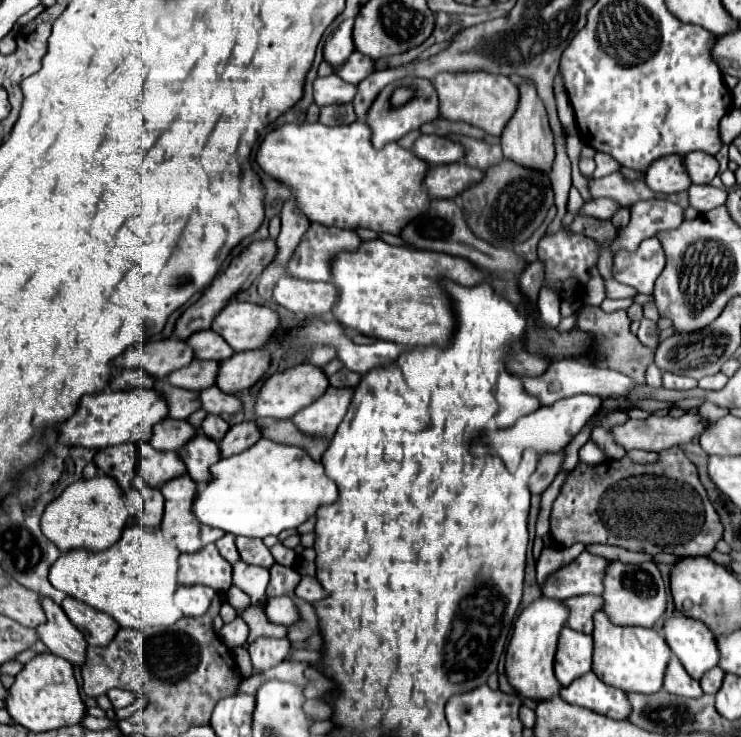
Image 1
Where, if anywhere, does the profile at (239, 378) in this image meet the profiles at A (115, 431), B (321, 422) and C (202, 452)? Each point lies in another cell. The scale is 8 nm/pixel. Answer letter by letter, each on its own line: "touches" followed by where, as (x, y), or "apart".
A: apart
B: apart
C: apart

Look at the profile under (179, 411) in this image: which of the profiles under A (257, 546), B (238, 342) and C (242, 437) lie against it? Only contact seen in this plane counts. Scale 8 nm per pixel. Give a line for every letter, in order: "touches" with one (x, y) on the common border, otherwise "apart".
A: apart
B: apart
C: apart

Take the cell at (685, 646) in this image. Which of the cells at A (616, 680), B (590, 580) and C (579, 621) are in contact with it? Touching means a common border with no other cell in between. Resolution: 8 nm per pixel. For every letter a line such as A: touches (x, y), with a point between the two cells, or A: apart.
A: touches (666, 642)
B: apart
C: apart

